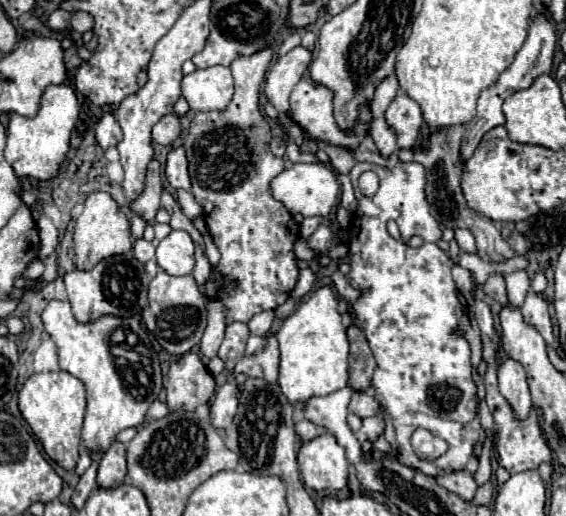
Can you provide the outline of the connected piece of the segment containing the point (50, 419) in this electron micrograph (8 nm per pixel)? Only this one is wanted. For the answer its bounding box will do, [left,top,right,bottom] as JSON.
[19,370,85,470]

